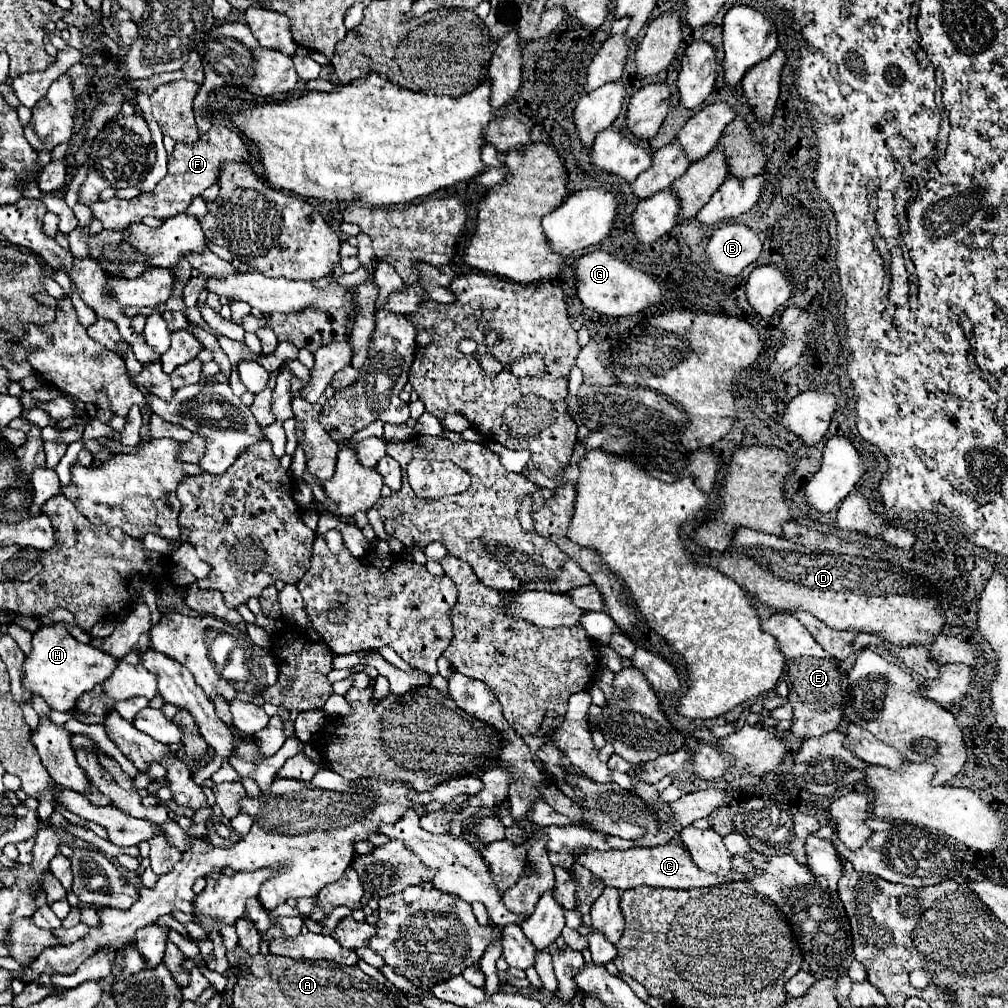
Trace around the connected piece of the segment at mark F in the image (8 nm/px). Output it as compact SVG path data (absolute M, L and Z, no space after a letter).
M213 124L211 130L203 132L195 144L187 144L187 142L177 142L175 150L171 154L169 160L169 170L167 176L157 184L157 188L149 194L141 194L133 200L117 200L111 198L107 202L95 202L91 204L93 216L99 218L103 222L103 226L109 230L125 230L129 224L133 222L141 222L145 216L153 216L153 218L171 218L177 216L181 212L187 212L187 208L191 206L193 198L199 198L203 194L203 190L207 190L209 186L217 184L219 180L219 168L227 162L237 162L237 164L249 164L251 154L249 154L249 146L241 140L241 136L223 126L223 124Z

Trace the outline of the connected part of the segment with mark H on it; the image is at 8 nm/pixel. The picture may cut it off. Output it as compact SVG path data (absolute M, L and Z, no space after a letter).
M63 622L53 626L41 626L33 634L33 652L27 654L23 664L23 686L31 694L41 694L45 702L59 712L75 708L79 696L89 692L95 684L101 684L115 670L117 660L109 654L75 640Z

